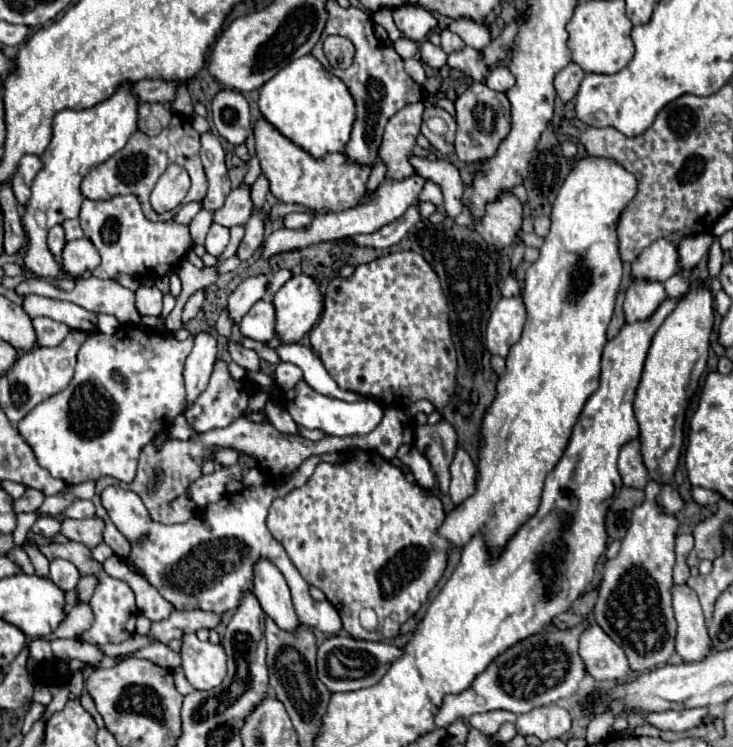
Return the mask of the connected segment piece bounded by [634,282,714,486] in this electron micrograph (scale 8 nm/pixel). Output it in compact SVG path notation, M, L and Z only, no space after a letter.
M692 282L690 290L676 302L652 338L640 386L634 398L634 412L640 424L640 454L648 476L660 486L674 484L674 468L684 444L686 408L704 374L710 334L714 324L714 298L704 282Z

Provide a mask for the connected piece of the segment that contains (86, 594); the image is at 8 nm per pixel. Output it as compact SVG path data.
M82 578L76 584L76 594L78 594L78 602L88 602L92 596L92 586L96 586L96 582L92 582L92 578Z

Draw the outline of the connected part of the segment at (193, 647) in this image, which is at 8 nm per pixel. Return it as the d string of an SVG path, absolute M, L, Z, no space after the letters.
M184 634L180 656L184 676L196 690L212 690L222 684L226 654L220 644L200 642L196 634Z

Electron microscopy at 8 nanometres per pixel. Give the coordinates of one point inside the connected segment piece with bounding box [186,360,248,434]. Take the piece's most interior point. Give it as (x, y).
(225, 399)

